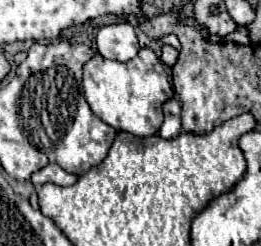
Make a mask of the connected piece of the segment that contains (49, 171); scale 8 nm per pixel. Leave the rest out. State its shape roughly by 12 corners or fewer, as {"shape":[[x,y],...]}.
{"shape":[[49,164],[31,176],[35,188],[47,182],[71,186],[75,174]]}

